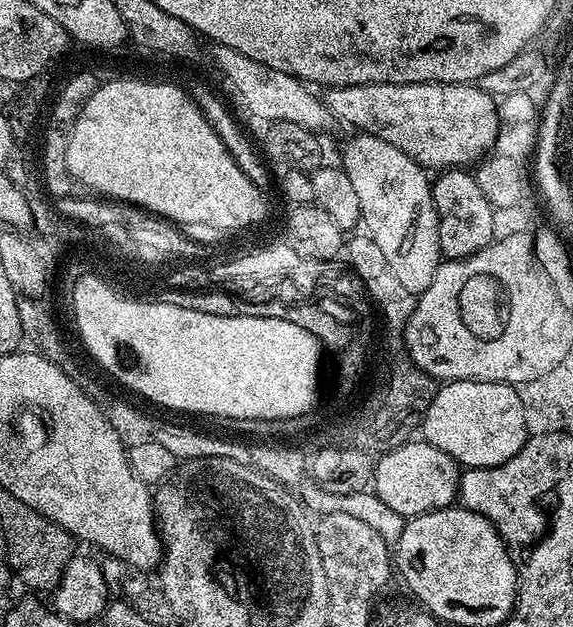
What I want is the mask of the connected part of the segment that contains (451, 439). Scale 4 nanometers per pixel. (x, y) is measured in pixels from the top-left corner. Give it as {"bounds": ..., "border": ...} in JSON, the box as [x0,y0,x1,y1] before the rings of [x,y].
{"bounds":[419,381,530,469],"border":[[[450,381],[442,384],[421,418],[419,433],[424,440],[439,447],[439,451],[447,451],[447,455],[455,458],[458,465],[465,469],[499,467],[507,463],[507,459],[519,455],[530,438],[523,403],[516,388],[501,381]]]}

